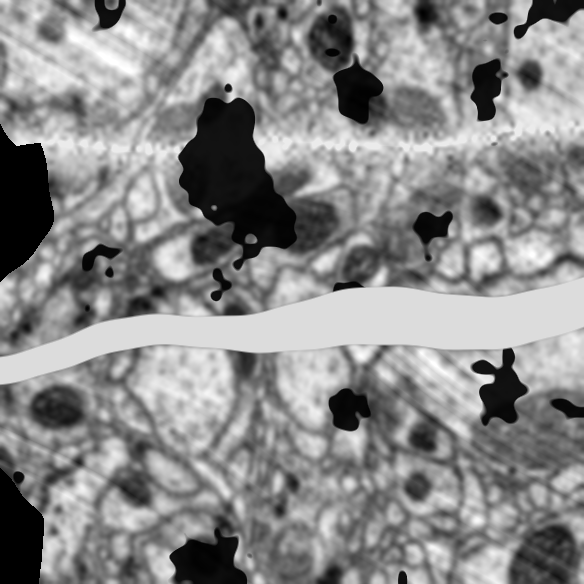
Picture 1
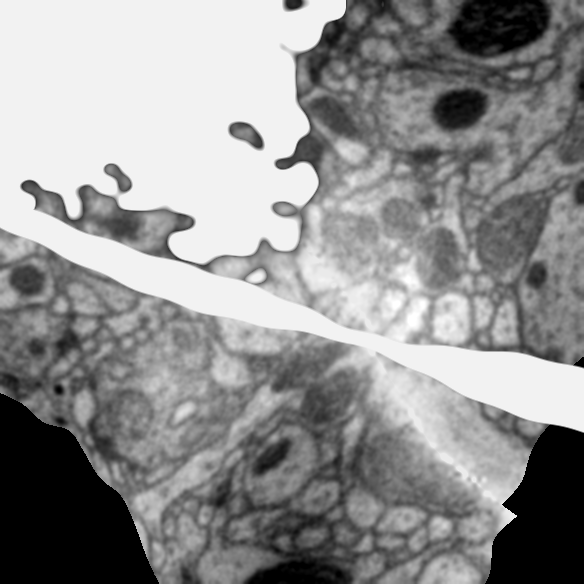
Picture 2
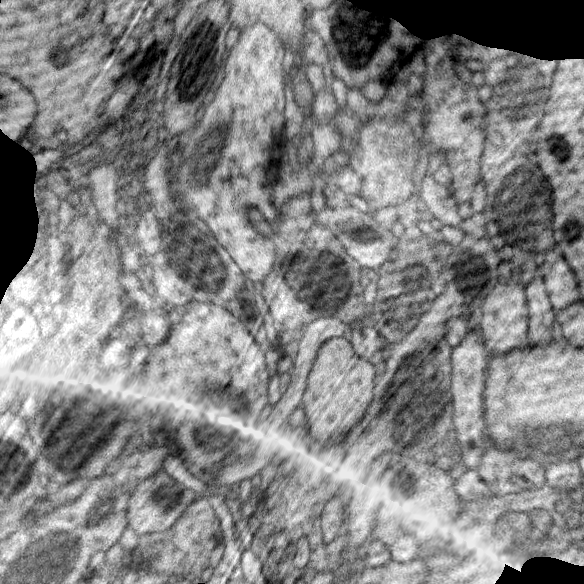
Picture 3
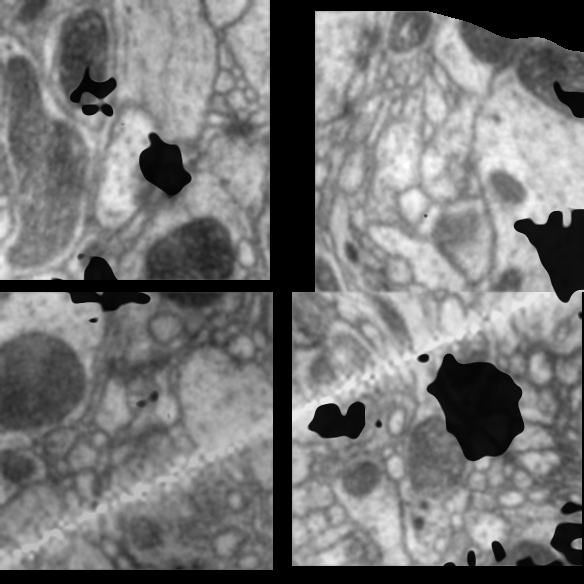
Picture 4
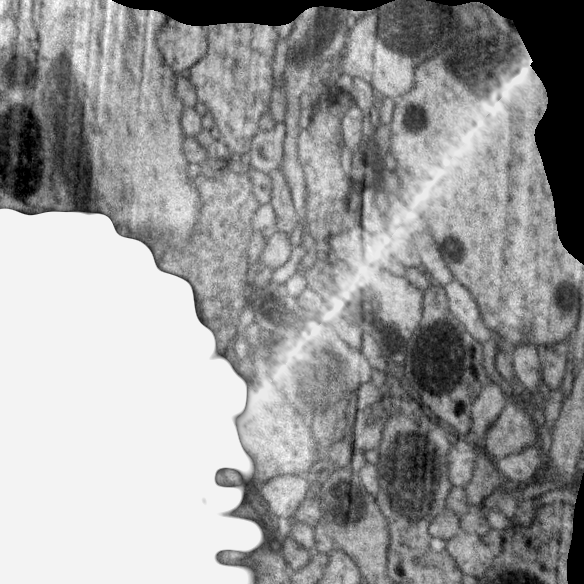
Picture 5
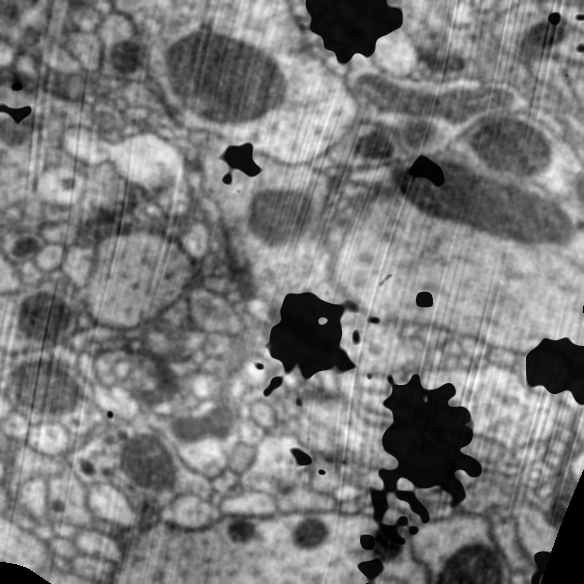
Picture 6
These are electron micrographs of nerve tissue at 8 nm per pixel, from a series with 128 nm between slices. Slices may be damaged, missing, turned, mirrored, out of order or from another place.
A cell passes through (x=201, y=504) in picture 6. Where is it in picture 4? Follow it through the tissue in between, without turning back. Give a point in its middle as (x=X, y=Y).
(x=508, y=342)

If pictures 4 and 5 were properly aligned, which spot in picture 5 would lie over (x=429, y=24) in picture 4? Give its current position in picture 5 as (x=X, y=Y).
(x=336, y=38)

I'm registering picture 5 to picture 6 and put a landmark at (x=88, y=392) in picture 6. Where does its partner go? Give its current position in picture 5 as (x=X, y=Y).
(x=394, y=439)

